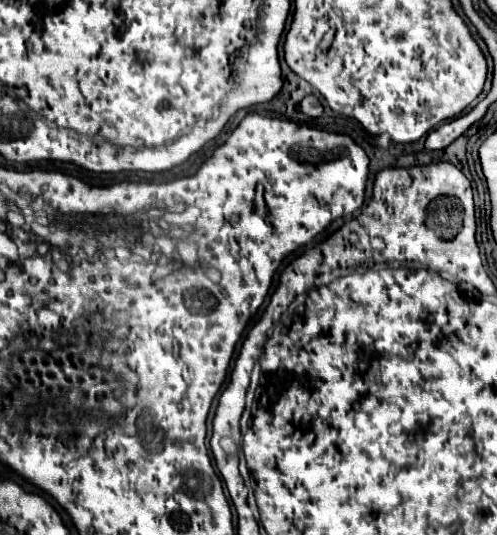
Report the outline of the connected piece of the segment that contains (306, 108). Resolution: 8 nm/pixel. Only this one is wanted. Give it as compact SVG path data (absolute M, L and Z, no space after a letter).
M307 95L307 97L301 101L301 109L303 109L303 113L305 113L307 117L313 117L313 119L323 113L323 107L321 107L321 103L319 103L319 99L317 99L315 95Z

